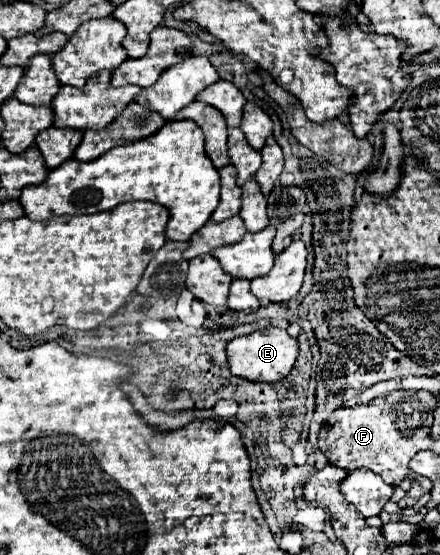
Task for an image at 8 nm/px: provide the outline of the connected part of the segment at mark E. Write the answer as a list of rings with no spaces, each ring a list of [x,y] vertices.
[[[268,326],[248,336],[238,336],[230,340],[226,346],[226,352],[228,352],[230,372],[234,376],[240,376],[252,382],[278,382],[288,376],[288,372],[292,370],[298,358],[298,340],[278,326]]]

